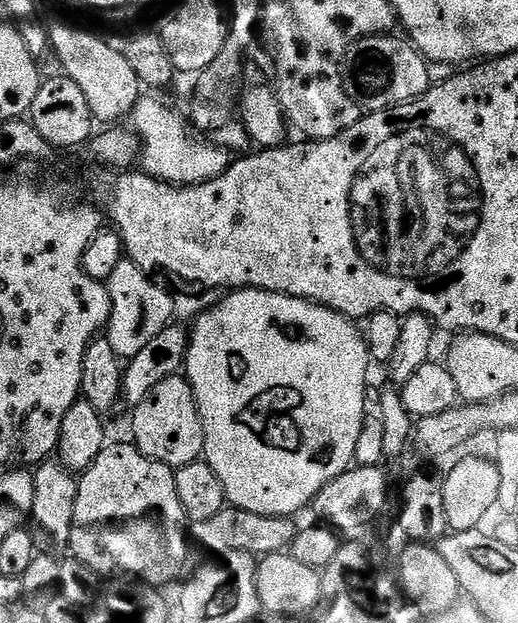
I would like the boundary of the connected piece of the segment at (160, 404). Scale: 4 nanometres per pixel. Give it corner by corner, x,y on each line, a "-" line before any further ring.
181,373
171,378
160,380
152,392
139,406
133,407
134,438
133,445
138,447
144,456
171,468
187,466
199,461
204,454
204,424
196,404
194,390
190,382

